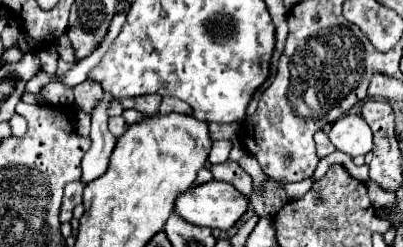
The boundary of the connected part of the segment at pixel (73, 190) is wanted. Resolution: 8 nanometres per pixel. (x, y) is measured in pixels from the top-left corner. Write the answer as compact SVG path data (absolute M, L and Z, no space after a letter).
M72 181L72 183L66 185L66 189L64 189L64 201L62 201L62 211L60 211L62 223L72 219L74 207L82 203L82 191L84 191L84 183L82 181Z

